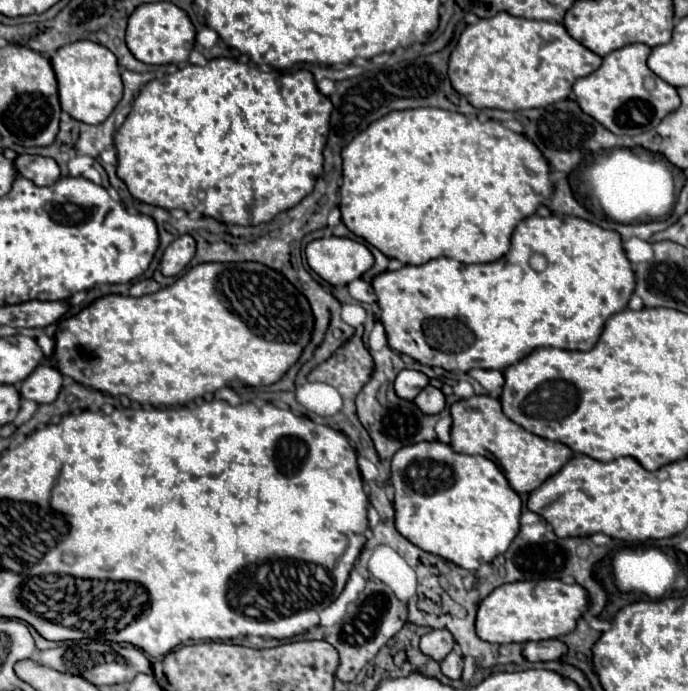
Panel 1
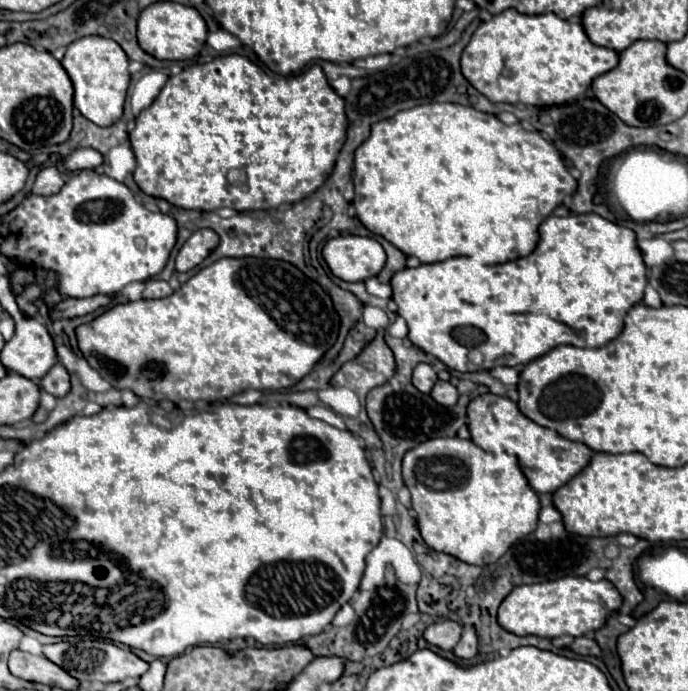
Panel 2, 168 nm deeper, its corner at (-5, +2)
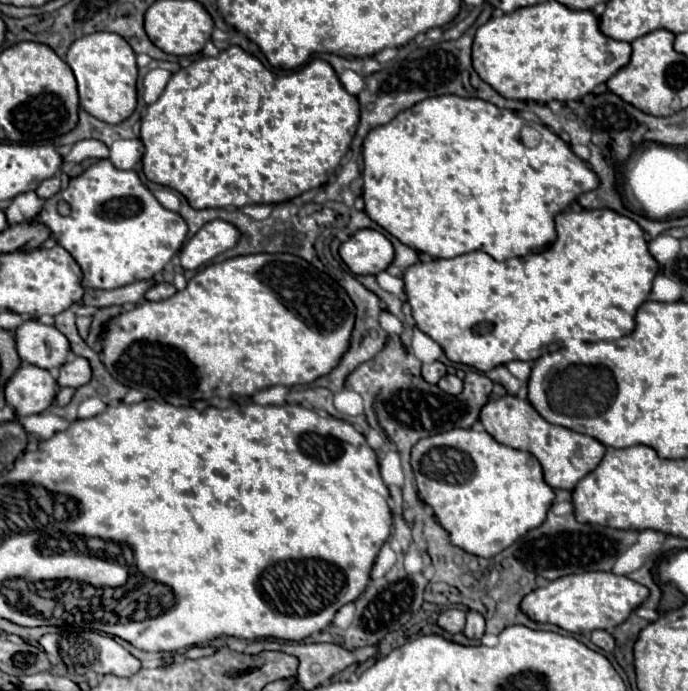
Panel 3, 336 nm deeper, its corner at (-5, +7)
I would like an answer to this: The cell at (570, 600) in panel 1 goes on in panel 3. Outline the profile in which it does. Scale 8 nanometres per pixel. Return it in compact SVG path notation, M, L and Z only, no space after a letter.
M585 571L579 575L565 575L561 579L551 581L545 587L535 589L523 599L523 611L541 623L553 623L569 633L583 633L605 629L613 631L621 625L645 599L649 597L649 589L629 577L607 573L607 571Z

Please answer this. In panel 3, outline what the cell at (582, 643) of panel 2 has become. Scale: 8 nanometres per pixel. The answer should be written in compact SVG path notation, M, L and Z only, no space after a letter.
M593 631L591 641L597 647L601 647L603 651L613 651L615 649L615 639L613 639L613 635L609 631Z

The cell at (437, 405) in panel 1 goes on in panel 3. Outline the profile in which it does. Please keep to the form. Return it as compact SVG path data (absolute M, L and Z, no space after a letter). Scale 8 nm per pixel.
M445 375L437 385L449 395L459 395L463 391L463 381L457 375Z

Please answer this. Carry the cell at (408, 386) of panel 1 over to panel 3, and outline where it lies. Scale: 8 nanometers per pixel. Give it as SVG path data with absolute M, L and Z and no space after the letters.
M433 361L429 365L423 365L423 379L427 383L437 383L445 375L445 365L441 361Z

